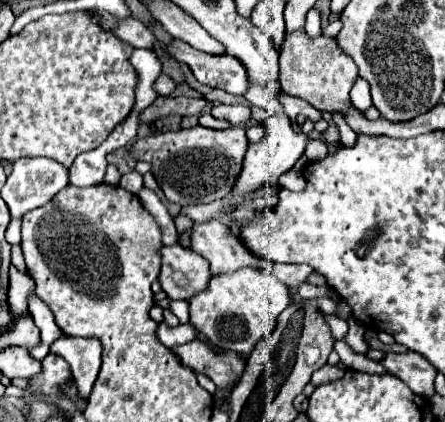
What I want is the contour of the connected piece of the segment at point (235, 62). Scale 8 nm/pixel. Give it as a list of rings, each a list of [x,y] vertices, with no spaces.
[[[177,39],[167,47],[167,53],[177,61],[187,63],[191,67],[195,79],[203,85],[219,87],[233,95],[245,95],[249,89],[247,69],[243,67],[243,63],[237,57],[231,57],[227,53],[225,55],[207,55]]]

